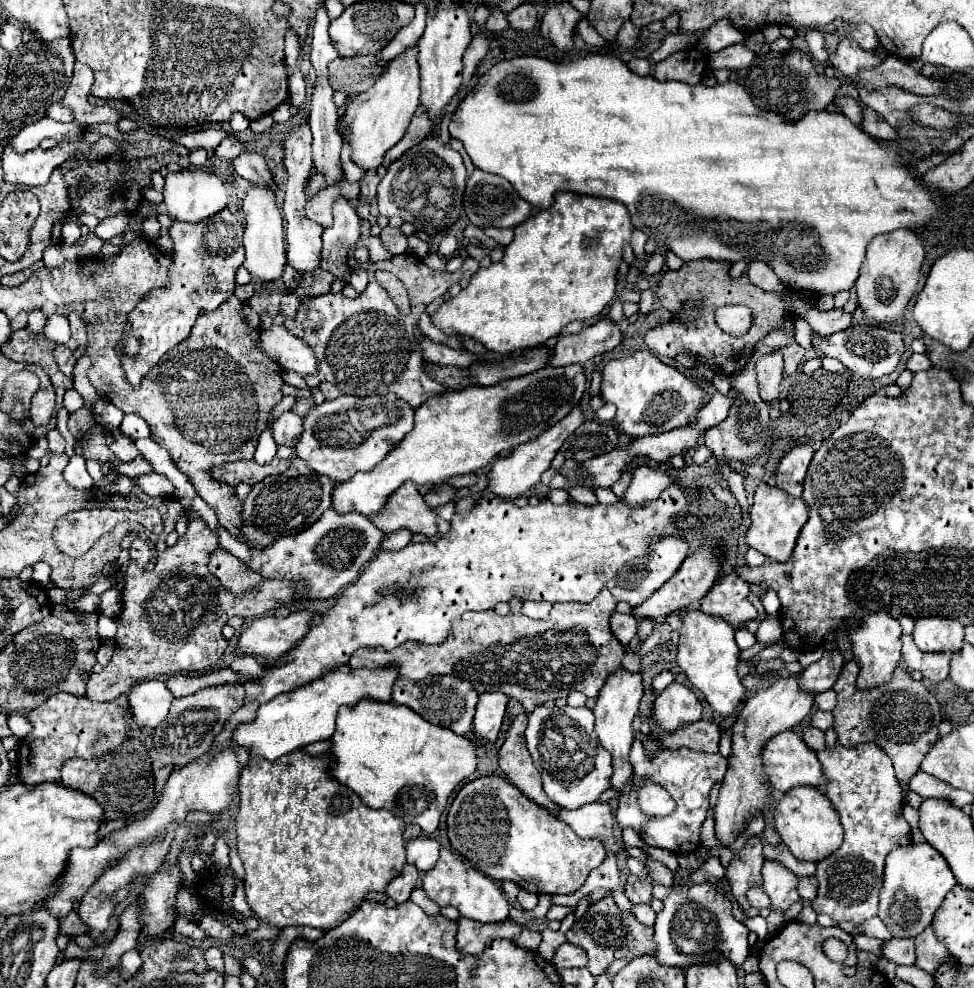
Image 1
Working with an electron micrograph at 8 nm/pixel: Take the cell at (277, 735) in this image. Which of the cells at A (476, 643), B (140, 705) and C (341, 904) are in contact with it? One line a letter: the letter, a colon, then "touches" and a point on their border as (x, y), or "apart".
A: touches (369, 668)
B: apart
C: touches (276, 758)

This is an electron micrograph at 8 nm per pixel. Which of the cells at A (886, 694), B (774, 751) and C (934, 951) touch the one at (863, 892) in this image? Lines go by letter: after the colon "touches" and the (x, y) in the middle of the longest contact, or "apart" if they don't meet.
A: touches (879, 748)
B: touches (822, 771)
C: apart

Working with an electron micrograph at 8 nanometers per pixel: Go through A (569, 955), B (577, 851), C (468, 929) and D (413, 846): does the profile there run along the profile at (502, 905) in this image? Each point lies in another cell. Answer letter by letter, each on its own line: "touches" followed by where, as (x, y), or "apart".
A: apart
B: touches (471, 865)
C: touches (483, 923)
D: touches (434, 864)

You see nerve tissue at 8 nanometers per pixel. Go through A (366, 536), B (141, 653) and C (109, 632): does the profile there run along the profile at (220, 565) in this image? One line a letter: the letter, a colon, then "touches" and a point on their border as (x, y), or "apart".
A: touches (256, 572)
B: touches (222, 584)
C: apart

